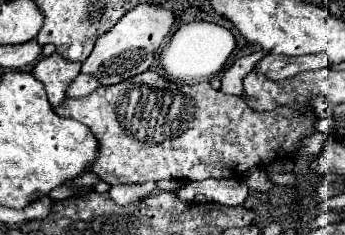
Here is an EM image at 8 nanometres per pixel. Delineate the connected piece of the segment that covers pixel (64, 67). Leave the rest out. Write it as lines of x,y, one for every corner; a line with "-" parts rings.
53,53
45,59
41,59
35,69
35,77
45,85
47,99
53,107
59,107
65,101
67,87
73,83
73,79
81,73
81,63
73,63
63,59
59,53

